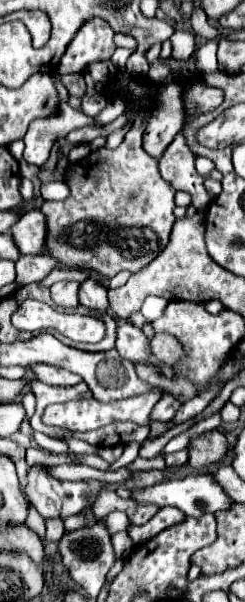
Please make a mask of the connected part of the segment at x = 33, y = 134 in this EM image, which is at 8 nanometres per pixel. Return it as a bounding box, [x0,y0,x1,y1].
[22,75,100,167]

